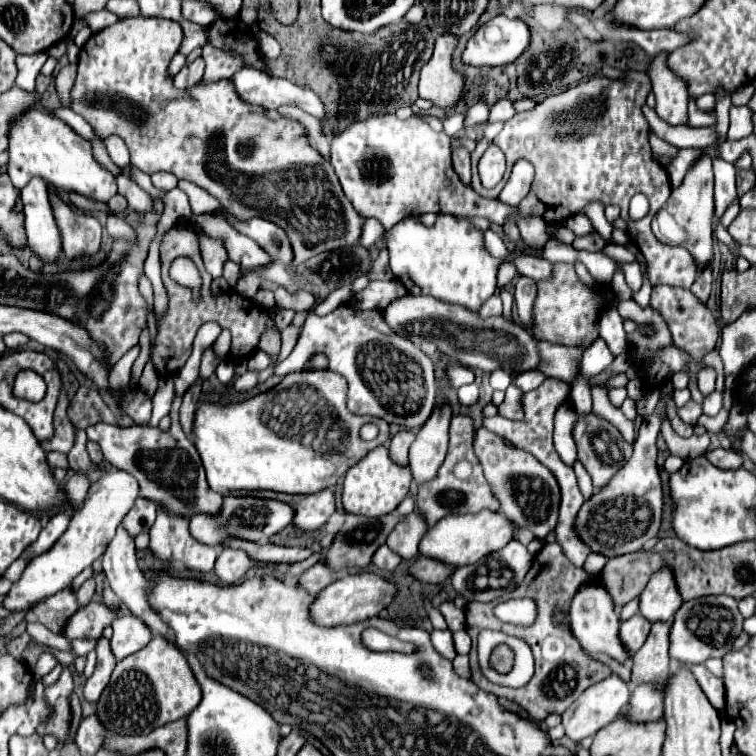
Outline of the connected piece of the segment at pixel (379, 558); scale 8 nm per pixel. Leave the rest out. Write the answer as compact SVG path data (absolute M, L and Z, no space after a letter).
M381 545L373 555L373 565L377 565L379 569L395 569L399 563L401 563L401 557L393 553L387 545Z

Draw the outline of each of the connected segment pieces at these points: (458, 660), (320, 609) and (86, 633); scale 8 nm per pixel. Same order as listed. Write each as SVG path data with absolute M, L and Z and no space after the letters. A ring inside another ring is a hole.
M457 655L455 659L453 659L453 669L455 669L455 673L459 673L461 677L471 677L471 673L469 673L469 657L467 655Z
M359 573L359 575L341 575L335 583L325 587L309 607L309 619L321 627L337 627L337 625L351 625L357 621L365 621L375 617L383 611L395 595L395 585L373 575L373 573Z
M91 601L67 619L61 635L65 639L99 639L101 631L111 625L115 617L117 613L111 607Z

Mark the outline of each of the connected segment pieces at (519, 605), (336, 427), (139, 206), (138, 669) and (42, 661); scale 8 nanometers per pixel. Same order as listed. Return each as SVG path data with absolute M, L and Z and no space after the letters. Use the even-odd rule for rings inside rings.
M509 599L499 603L493 609L495 617L499 617L505 623L513 623L513 625L529 625L533 623L537 611L535 611L535 603L531 599Z
M323 369L289 373L275 389L241 403L201 403L193 423L193 443L203 459L209 487L223 497L231 495L233 491L277 491L289 495L309 495L333 487L337 479L343 477L355 463L359 463L375 447L385 445L391 437L389 423L377 417L351 413L347 409L345 397L345 377L337 375L335 371ZM365 423L375 423L379 427L377 439L363 441L359 437L359 429Z
M127 173L119 175L117 177L117 187L119 187L119 193L127 199L129 207L131 209L137 209L137 211L149 211L151 207L151 199L149 199L149 193L145 193L139 185L135 185Z
M153 635L137 655L129 655L129 659L115 665L97 701L97 717L107 731L117 735L147 735L153 727L161 727L161 723L187 717L199 701L201 689L185 655L181 655L177 647L169 647L161 635Z
M43 653L39 659L37 659L37 665L35 665L35 677L43 677L43 675L47 675L49 671L53 671L53 667L57 665L59 661L53 657L53 655L49 655L49 653Z

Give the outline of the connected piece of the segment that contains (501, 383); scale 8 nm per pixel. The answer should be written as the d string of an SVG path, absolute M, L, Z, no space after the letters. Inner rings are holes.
M493 371L493 373L491 373L491 387L493 387L493 389L505 391L505 389L509 387L509 383L511 383L511 377L509 377L505 371Z

